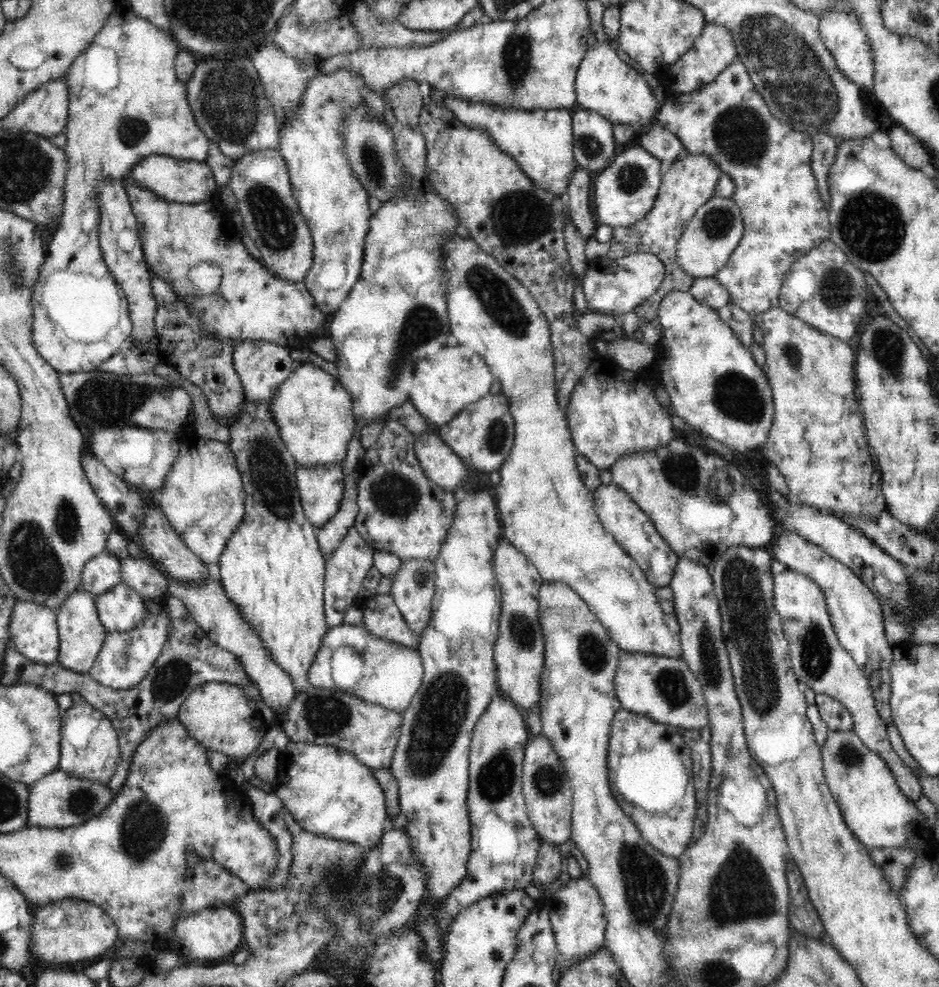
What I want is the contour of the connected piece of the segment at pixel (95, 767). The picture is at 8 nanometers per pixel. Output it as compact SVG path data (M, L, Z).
M86 702L75 704L72 708L66 710L64 713L64 720L74 718L74 716L78 716L78 714L90 714L92 718L100 720L100 724L98 724L98 728L94 730L92 738L89 738L88 746L86 746L86 748L74 748L74 746L70 746L70 744L68 744L68 740L66 740L66 738L61 738L59 769L62 772L75 776L76 778L85 778L92 782L99 782L100 784L108 785L110 778L114 776L116 768L118 768L118 765L120 765L120 762L122 761L118 733L112 726L113 722L111 720L108 720L104 714Z

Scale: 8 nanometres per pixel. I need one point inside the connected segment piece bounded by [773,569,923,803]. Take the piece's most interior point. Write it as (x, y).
(819, 661)

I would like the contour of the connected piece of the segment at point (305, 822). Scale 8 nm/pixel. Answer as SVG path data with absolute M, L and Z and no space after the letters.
M290 741L282 750L281 766L274 793L289 810L294 820L306 831L334 840L354 842L366 848L376 846L382 833L389 829L384 791L374 776L373 769L360 763L352 754L334 745L316 745Z

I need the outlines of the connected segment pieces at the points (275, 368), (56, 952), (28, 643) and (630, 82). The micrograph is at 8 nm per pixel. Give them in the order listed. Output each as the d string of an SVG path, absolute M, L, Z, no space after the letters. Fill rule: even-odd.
M244 341L233 350L234 370L238 373L245 398L254 403L270 403L276 396L284 380L294 372L295 362L291 357L290 347L278 346L266 341Z
M81 898L62 899L57 906L64 910L65 919L56 928L48 927L53 906L42 906L33 916L30 954L34 962L62 968L80 961L100 959L102 954L107 956L119 938L116 923L110 915L102 907Z
M20 599L11 612L12 646L32 662L54 664L59 655L57 612L46 605Z
M596 42L586 51L575 79L578 106L596 111L614 124L633 126L636 133L644 133L656 122L661 103L644 80L642 71L624 57L617 47Z

